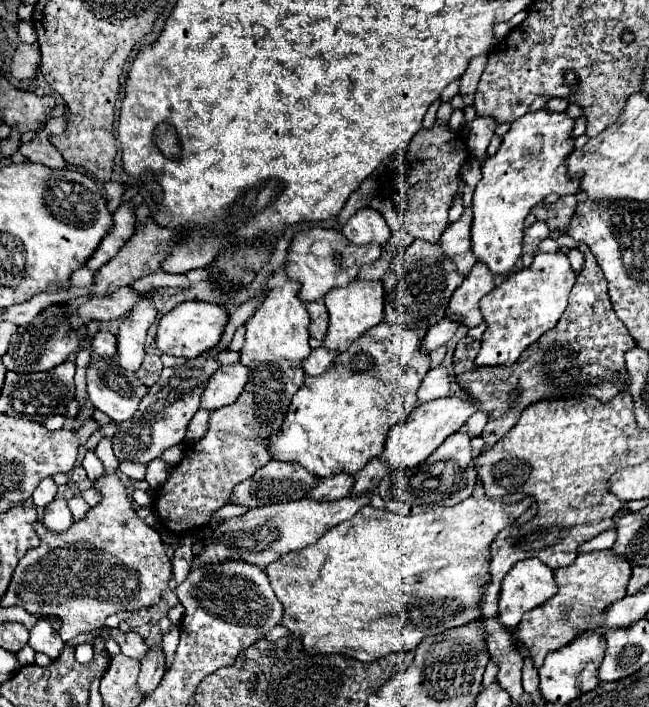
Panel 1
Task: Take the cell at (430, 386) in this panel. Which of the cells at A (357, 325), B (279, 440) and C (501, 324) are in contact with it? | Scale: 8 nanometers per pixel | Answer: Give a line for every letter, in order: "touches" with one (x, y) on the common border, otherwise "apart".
A: apart
B: touches (419, 386)
C: apart

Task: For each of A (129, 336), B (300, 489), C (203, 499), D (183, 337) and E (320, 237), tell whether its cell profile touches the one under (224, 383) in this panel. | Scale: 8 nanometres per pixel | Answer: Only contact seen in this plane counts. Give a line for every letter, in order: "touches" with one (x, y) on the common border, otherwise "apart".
A: apart
B: apart
C: touches (243, 388)
D: apart
E: apart

